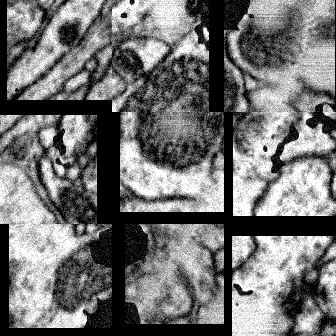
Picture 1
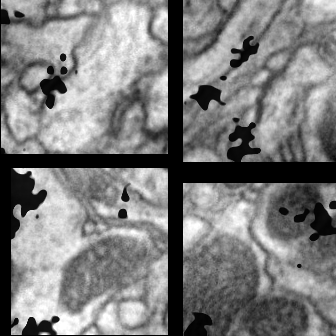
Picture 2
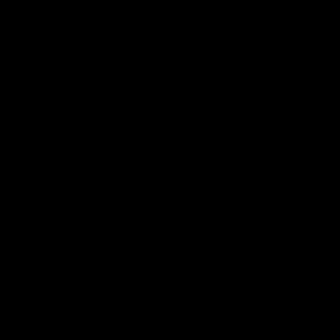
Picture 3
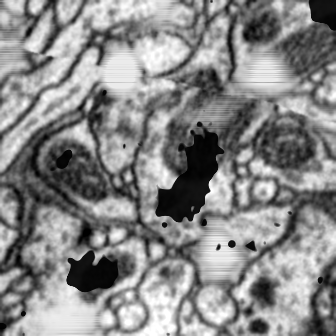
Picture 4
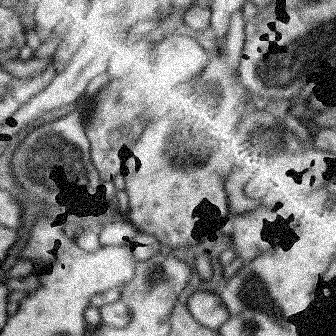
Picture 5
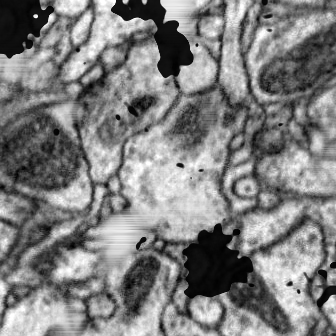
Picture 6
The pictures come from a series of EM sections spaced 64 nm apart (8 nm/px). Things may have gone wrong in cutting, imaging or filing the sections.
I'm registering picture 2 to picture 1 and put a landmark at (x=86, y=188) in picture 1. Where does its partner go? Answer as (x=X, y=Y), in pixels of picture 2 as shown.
(x=116, y=177)

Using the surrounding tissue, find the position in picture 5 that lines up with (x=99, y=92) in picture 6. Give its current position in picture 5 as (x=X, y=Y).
(x=107, y=97)

